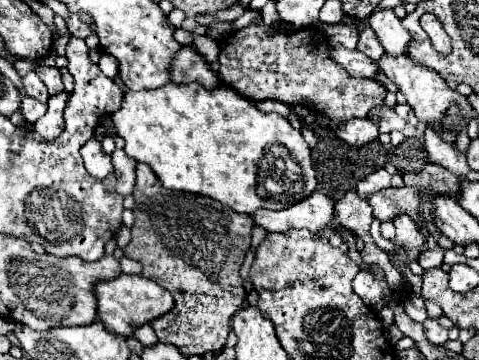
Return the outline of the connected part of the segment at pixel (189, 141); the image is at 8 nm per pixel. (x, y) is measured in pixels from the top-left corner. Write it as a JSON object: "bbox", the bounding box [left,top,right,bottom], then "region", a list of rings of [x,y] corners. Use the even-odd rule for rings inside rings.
{"bbox":[112,82,316,214],"region":[[[196,82],[186,84],[186,86],[176,86],[176,84],[166,84],[156,90],[146,90],[146,92],[128,92],[124,94],[122,108],[112,114],[112,120],[116,124],[118,136],[124,138],[126,154],[132,156],[136,162],[148,164],[156,178],[162,182],[164,188],[178,190],[178,192],[192,192],[192,194],[202,194],[210,196],[212,200],[218,200],[232,208],[234,212],[240,214],[252,214],[260,208],[268,210],[282,210],[288,208],[306,196],[310,196],[316,190],[316,176],[312,168],[312,158],[310,158],[310,148],[304,142],[300,130],[292,128],[286,118],[280,114],[262,114],[254,108],[254,104],[234,92],[228,86],[222,86],[218,90],[206,90],[198,86]],[[272,146],[282,146],[284,154],[284,178],[282,178],[282,190],[284,196],[262,196],[258,192],[258,170],[260,170],[260,160],[270,152]],[[290,174],[296,174],[296,188],[288,188],[294,182]]]}

